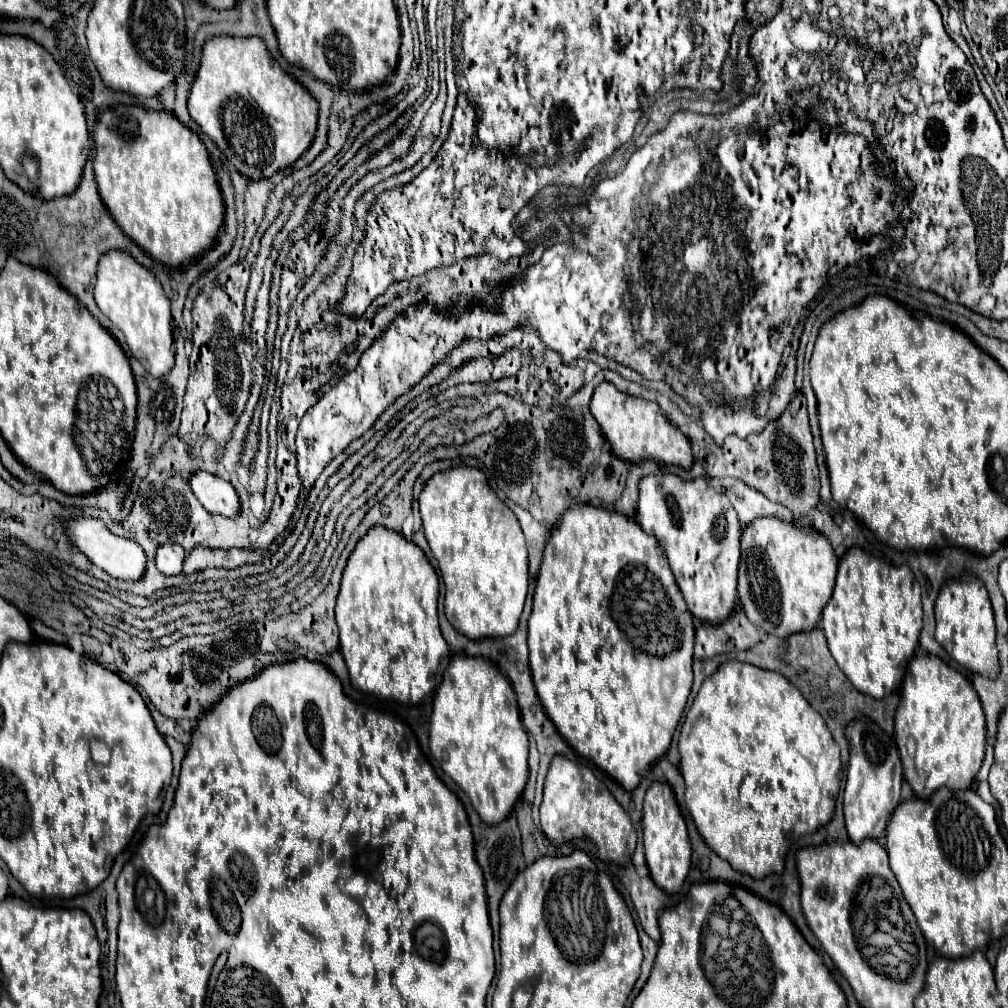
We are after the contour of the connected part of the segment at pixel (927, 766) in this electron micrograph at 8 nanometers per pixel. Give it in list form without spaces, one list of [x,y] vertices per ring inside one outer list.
[[[934,655],[914,657],[908,665],[908,675],[904,677],[902,701],[896,709],[894,723],[896,723],[896,745],[898,745],[902,767],[904,767],[904,779],[910,783],[916,797],[928,799],[940,787],[968,789],[972,785],[984,761],[986,719],[984,719],[984,709],[976,691],[964,679],[962,673],[948,667],[940,657],[934,657]]]

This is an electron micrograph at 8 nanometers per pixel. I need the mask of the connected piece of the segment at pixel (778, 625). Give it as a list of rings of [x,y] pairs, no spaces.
[[[758,517],[742,533],[738,597],[752,623],[776,637],[816,627],[834,591],[838,559],[822,533],[806,533],[776,517]]]

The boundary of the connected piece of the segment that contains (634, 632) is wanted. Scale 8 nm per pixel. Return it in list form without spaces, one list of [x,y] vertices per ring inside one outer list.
[[[580,505],[572,507],[560,525],[552,531],[548,547],[544,549],[544,559],[540,565],[540,575],[536,581],[532,613],[528,619],[528,649],[530,649],[530,671],[534,677],[536,693],[542,701],[546,715],[552,719],[560,735],[572,745],[576,753],[594,761],[602,771],[614,777],[626,791],[634,791],[642,781],[644,773],[670,749],[674,729],[680,721],[680,715],[686,707],[686,699],[692,687],[692,651],[694,651],[694,623],[686,607],[686,601],[680,593],[680,587],[674,581],[666,553],[658,545],[656,537],[642,531],[642,527],[616,511],[606,511],[602,507]]]

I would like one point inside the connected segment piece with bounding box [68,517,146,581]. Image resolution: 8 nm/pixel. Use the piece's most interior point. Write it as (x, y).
(125, 559)

